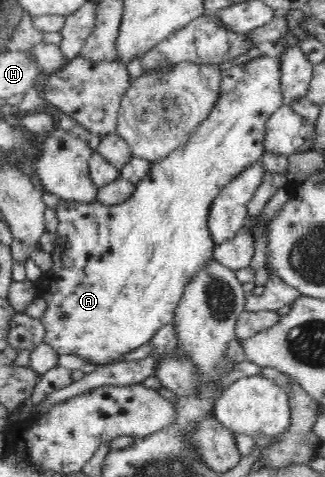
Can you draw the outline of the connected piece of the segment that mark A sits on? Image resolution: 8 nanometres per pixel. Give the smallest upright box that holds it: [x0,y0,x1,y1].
[38,57,284,365]

